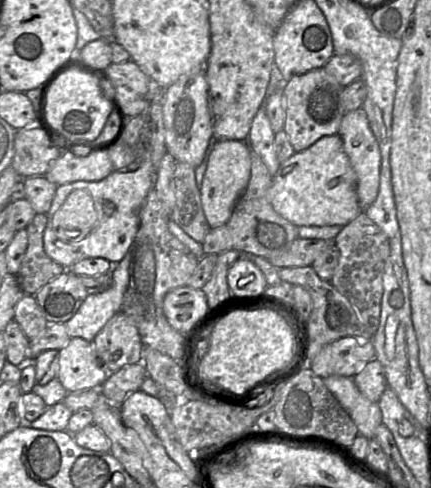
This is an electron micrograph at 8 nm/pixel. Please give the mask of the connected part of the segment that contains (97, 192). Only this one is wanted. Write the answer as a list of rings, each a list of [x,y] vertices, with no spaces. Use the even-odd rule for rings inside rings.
[[[136,149],[136,160],[140,160],[140,167],[134,172],[123,172],[115,170],[106,178],[97,182],[75,181],[68,184],[57,185],[57,189],[52,200],[49,211],[47,212],[47,224],[44,230],[43,245],[46,254],[61,264],[64,268],[71,268],[75,263],[86,258],[104,258],[112,264],[118,264],[128,252],[139,229],[139,212],[149,191],[155,187],[156,172],[150,159],[150,150],[138,153]],[[76,189],[88,191],[91,195],[97,213],[97,222],[93,227],[86,231],[64,229],[60,225],[60,208],[64,204],[68,195]]]

